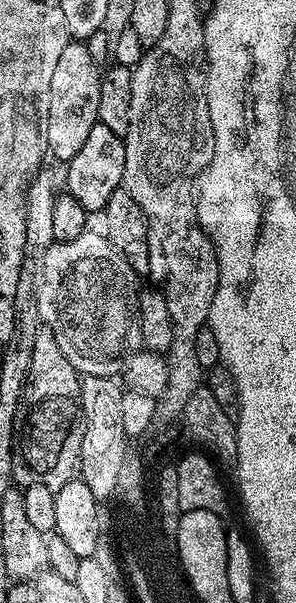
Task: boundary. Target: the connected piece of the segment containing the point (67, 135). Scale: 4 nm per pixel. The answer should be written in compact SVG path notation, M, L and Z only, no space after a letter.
M79 40L68 41L67 47L61 51L57 60L57 69L53 72L53 84L49 92L49 120L47 121L47 149L50 157L60 158L63 164L70 163L72 158L81 152L85 140L93 128L93 124L99 121L99 101L101 100L100 63L89 56L89 48Z

